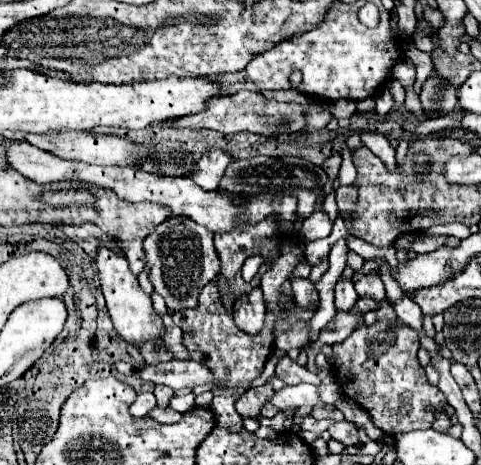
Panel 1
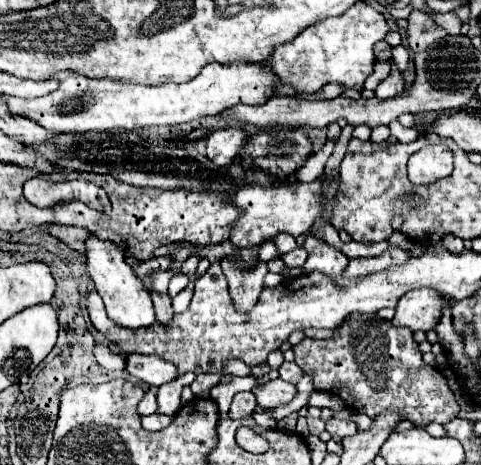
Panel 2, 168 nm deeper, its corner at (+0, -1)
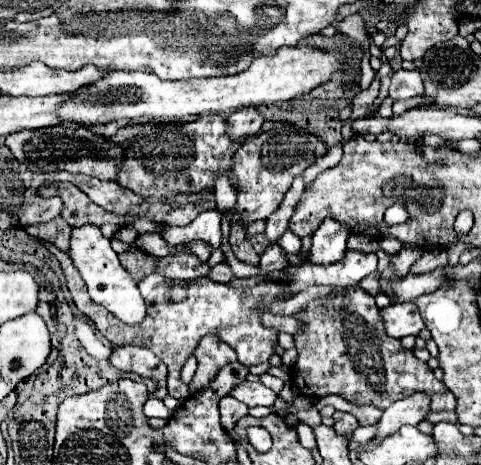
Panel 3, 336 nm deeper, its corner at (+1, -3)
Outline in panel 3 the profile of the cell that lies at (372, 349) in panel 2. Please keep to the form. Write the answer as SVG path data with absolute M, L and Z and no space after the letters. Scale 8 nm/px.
M351 288L347 296L335 296L335 300L323 300L319 308L307 306L307 312L293 316L305 326L295 332L295 348L299 358L293 366L293 382L307 398L323 398L337 394L351 404L371 404L387 408L395 400L403 400L415 392L431 396L431 410L455 410L455 396L445 388L441 380L433 376L433 370L417 360L411 350L405 350L399 340L387 336L379 318L375 298L361 288Z

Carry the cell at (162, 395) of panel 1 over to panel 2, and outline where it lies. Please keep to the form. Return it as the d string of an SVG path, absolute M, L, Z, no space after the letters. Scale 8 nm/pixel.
M188 372L188 374L182 374L180 378L176 378L176 382L160 386L158 388L158 412L174 416L178 412L178 408L182 406L182 402L180 402L182 388L188 386L192 380L194 380L194 374Z

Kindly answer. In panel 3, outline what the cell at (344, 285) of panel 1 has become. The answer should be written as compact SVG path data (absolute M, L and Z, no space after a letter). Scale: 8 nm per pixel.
M335 218L323 220L323 224L317 228L313 234L313 244L311 244L311 262L313 264L333 264L343 258L347 238L351 234L343 224L337 224Z

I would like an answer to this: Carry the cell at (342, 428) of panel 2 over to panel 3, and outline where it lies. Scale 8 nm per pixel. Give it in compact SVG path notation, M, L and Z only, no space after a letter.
M345 414L341 420L337 420L337 422L335 422L335 426L333 426L333 428L335 428L339 434L345 434L345 432L353 432L357 426L359 426L357 418L355 418L353 414Z

